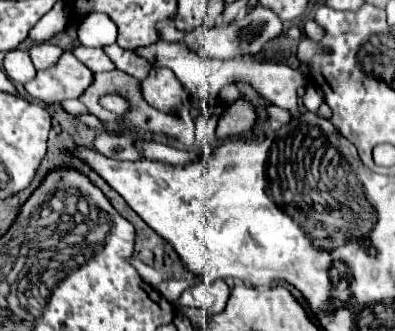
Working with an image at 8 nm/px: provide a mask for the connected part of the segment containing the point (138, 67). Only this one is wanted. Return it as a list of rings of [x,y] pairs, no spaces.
[[[115,43],[109,45],[109,47],[103,47],[103,51],[113,59],[113,63],[117,65],[117,69],[121,69],[127,75],[137,77],[141,81],[147,77],[149,69],[151,69],[151,65],[143,57],[139,57],[139,55],[135,55],[131,51],[125,51],[119,45],[115,45]]]

